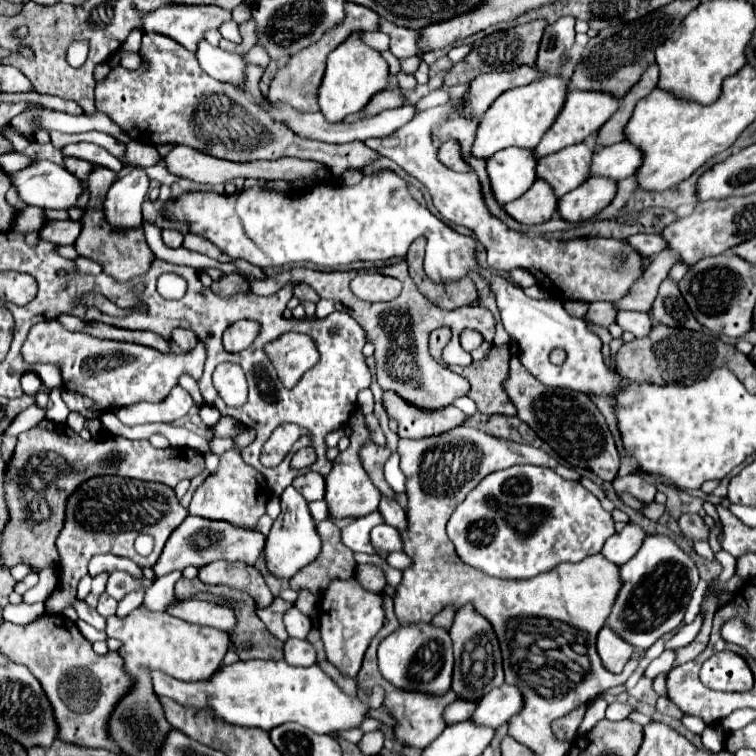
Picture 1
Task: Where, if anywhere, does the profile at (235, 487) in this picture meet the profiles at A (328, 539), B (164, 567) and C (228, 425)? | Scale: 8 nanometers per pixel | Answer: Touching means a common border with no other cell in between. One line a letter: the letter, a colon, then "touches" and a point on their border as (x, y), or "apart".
A: apart
B: touches (221, 520)
C: touches (238, 433)

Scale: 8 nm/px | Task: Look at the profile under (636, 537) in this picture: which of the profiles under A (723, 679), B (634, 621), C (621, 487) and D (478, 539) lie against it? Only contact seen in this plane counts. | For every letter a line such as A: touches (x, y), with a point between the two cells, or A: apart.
A: apart
B: touches (635, 553)
C: apart
D: touches (606, 539)

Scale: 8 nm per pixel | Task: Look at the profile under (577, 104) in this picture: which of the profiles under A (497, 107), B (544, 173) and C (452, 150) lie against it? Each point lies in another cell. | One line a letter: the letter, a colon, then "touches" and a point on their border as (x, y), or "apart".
A: touches (553, 121)
B: touches (564, 147)
C: apart

